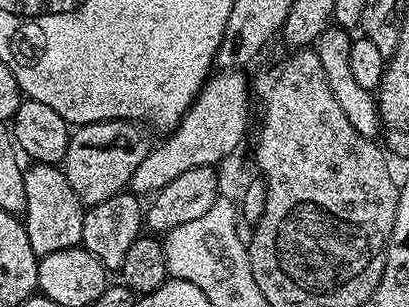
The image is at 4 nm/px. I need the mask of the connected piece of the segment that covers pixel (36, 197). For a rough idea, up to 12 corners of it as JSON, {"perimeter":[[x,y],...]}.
{"perimeter":[[25,167],[24,225],[41,256],[79,245],[84,207],[66,173]]}

